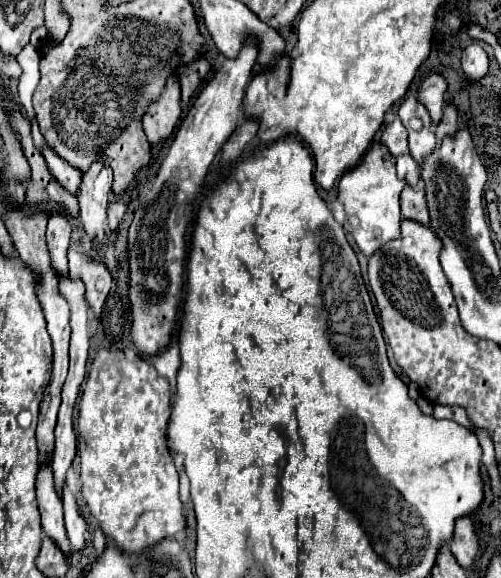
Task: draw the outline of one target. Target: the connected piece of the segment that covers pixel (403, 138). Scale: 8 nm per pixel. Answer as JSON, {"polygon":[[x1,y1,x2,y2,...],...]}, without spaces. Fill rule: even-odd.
{"polygon":[[395,117,393,121,389,121,385,125,385,131,381,135,381,141,387,145,387,149,391,151,393,157,399,157,399,155,409,153,407,133,405,133,405,127,403,127,403,123,401,123,399,117]]}

